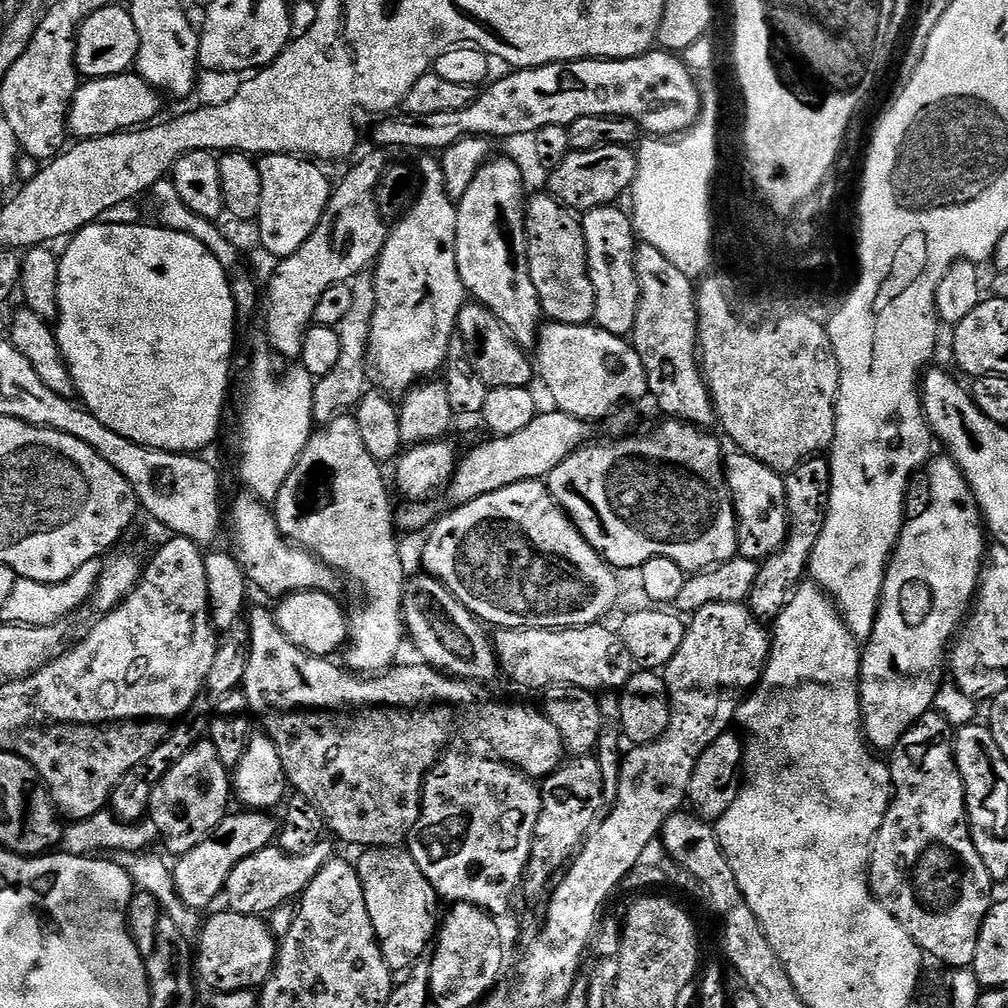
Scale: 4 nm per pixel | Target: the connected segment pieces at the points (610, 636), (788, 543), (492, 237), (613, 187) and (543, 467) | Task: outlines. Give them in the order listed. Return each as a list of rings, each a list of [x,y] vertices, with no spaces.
[[[603,623],[585,628],[501,628],[495,633],[496,659],[503,675],[509,676],[520,688],[547,690],[557,684],[569,684],[585,688],[593,694],[601,690],[620,690],[632,677],[634,665],[626,646],[615,631],[604,628]]]
[[[823,455],[811,456],[798,466],[794,466],[794,470],[784,476],[784,485],[788,507],[788,536],[781,548],[761,563],[758,582],[754,582],[754,590],[750,590],[746,601],[752,613],[761,622],[775,621],[805,579],[808,560],[812,557],[812,551],[818,542],[818,534],[822,534],[822,526],[826,526],[832,489],[831,463]]]
[[[497,155],[474,174],[470,190],[456,204],[456,261],[465,293],[489,308],[505,330],[525,350],[536,347],[542,313],[538,290],[530,278],[528,235],[524,229],[524,172],[512,160]]]
[[[602,146],[598,150],[571,151],[559,166],[551,169],[547,187],[555,196],[577,213],[591,208],[607,208],[615,205],[620,195],[627,193],[636,177],[636,152],[631,147]]]
[[[541,411],[534,422],[518,430],[518,434],[488,438],[485,444],[474,445],[465,456],[463,453],[452,476],[451,503],[456,506],[468,504],[474,498],[482,498],[482,494],[494,494],[494,490],[514,486],[523,480],[544,480],[557,466],[566,462],[570,454],[585,447],[589,425],[565,412],[551,411]]]

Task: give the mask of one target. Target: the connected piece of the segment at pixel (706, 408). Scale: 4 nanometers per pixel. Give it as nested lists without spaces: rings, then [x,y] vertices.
[[[641,243],[632,261],[638,274],[640,301],[630,343],[638,358],[642,358],[649,393],[656,395],[656,404],[665,417],[697,426],[715,425],[716,408],[698,359],[700,319],[696,313],[698,288],[693,277],[682,274],[662,250],[654,250],[649,244]]]

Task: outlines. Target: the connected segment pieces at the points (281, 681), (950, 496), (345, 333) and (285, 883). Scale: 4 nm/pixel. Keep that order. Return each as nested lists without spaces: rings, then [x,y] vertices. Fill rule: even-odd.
[[[256,608],[253,612],[251,609],[246,623],[252,634],[250,662],[246,662],[246,678],[242,685],[244,696],[248,699],[248,712],[260,719],[259,727],[277,747],[285,767],[285,778],[295,795],[304,796],[318,806],[325,829],[337,841],[357,844],[360,850],[400,846],[407,841],[420,817],[424,777],[449,747],[448,735],[452,732],[452,707],[455,704],[472,708],[480,723],[481,734],[493,748],[491,751],[520,772],[533,778],[543,778],[551,776],[565,763],[566,749],[562,734],[558,734],[558,726],[554,726],[554,722],[550,722],[539,707],[531,708],[528,704],[480,704],[484,700],[484,692],[479,683],[459,680],[457,676],[439,672],[423,662],[400,662],[379,674],[361,678],[347,667],[339,668],[335,659],[312,656],[294,646],[294,642],[278,630],[275,615],[269,609],[268,612],[264,608]]]
[[[933,455],[926,465],[928,496],[932,501],[925,512],[907,513],[904,528],[892,560],[884,571],[884,589],[874,630],[863,645],[860,657],[860,717],[864,719],[864,738],[873,749],[891,750],[927,712],[933,711],[940,685],[946,680],[950,645],[960,631],[976,599],[980,577],[986,563],[986,525],[972,488],[964,480],[952,457]]]
[[[368,272],[360,273],[350,282],[350,286],[353,295],[352,306],[349,307],[349,312],[336,327],[341,343],[341,355],[338,357],[334,370],[330,370],[328,374],[319,377],[319,380],[313,385],[315,390],[312,399],[313,421],[322,426],[332,421],[334,417],[341,416],[357,406],[368,386],[365,362],[369,348],[374,307],[377,305],[375,277]]]
[[[322,839],[314,850],[306,850],[306,854],[297,856],[287,856],[279,846],[269,846],[258,850],[258,854],[250,854],[250,858],[242,858],[242,862],[230,870],[230,878],[223,890],[226,900],[228,896],[227,907],[238,914],[264,918],[282,905],[295,901],[304,895],[306,886],[314,882],[314,874],[334,859],[331,843],[331,839]]]

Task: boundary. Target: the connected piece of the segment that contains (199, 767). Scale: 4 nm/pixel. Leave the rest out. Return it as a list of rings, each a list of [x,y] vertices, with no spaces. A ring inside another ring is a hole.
[[[205,738],[199,740],[186,754],[182,754],[182,758],[178,758],[172,769],[157,782],[148,803],[148,816],[154,822],[154,826],[158,826],[162,844],[173,852],[173,857],[179,858],[194,850],[198,842],[205,840],[224,821],[225,816],[230,812],[228,799],[232,800],[233,796],[233,777],[230,775],[230,770],[222,766],[222,758],[218,758],[218,750],[214,750],[212,741]]]

